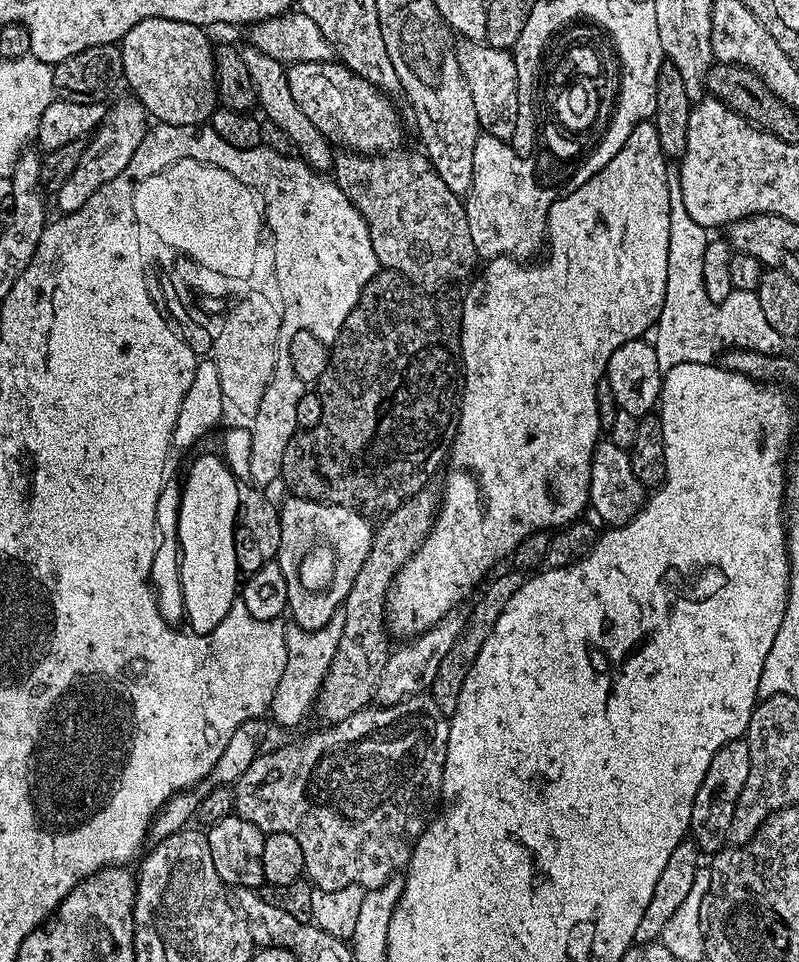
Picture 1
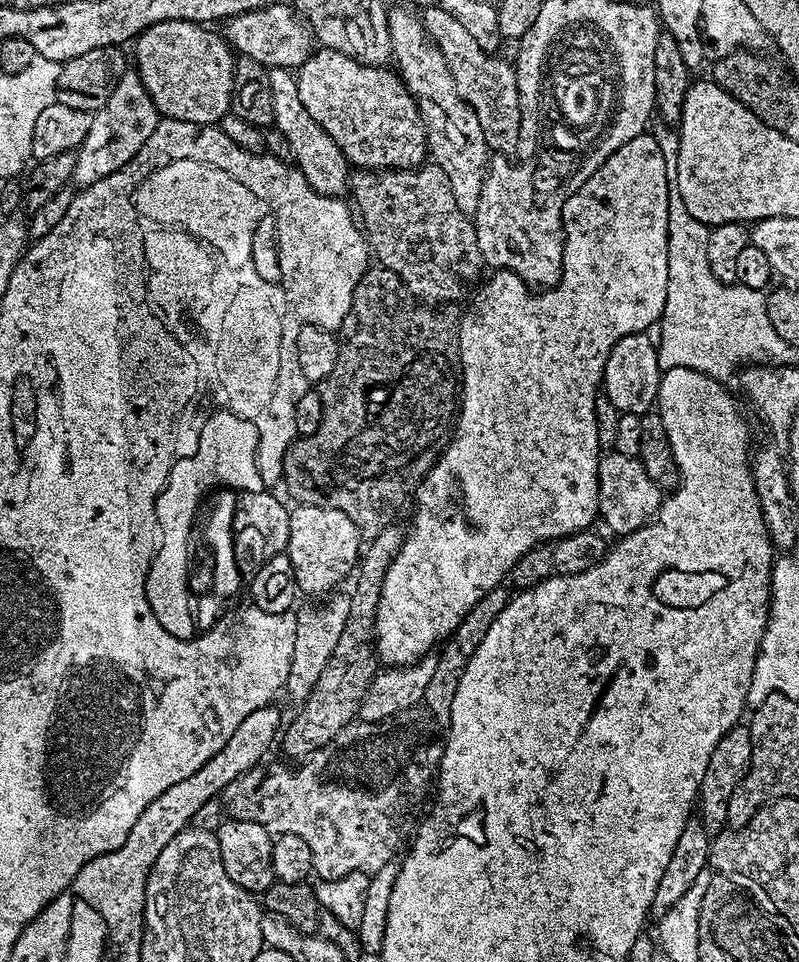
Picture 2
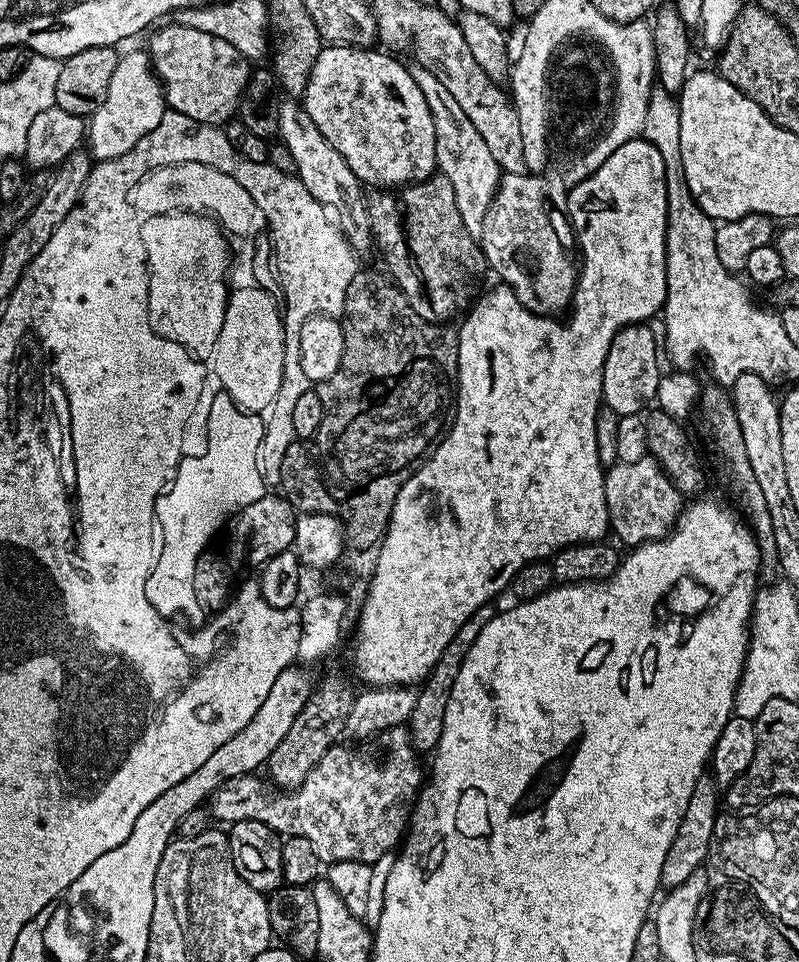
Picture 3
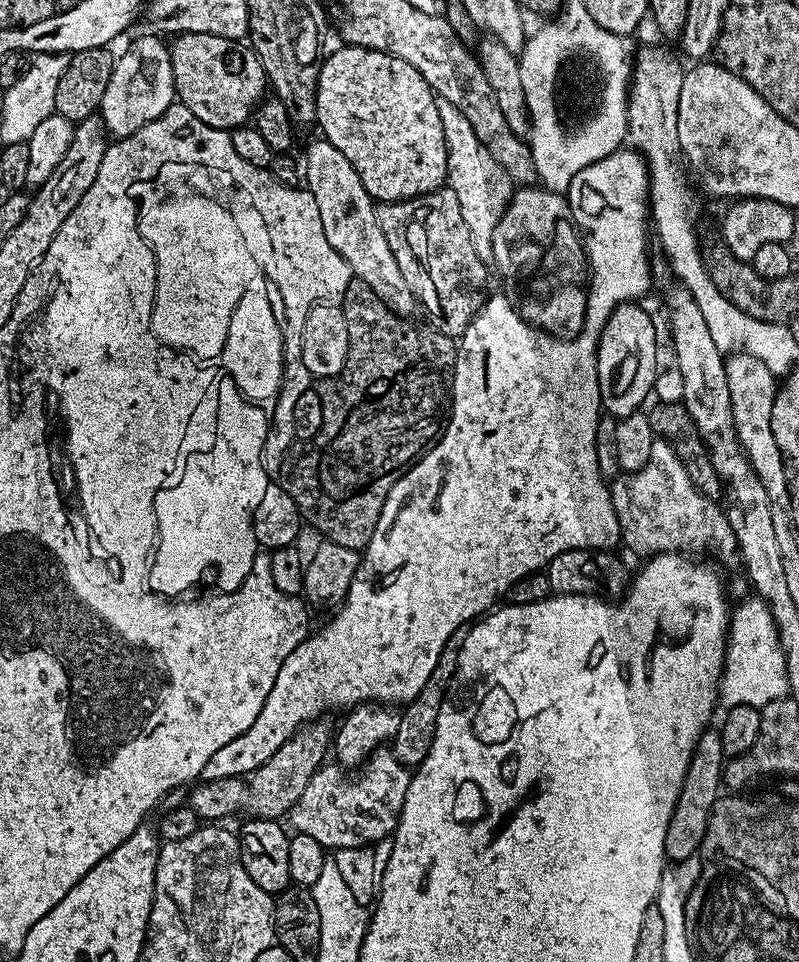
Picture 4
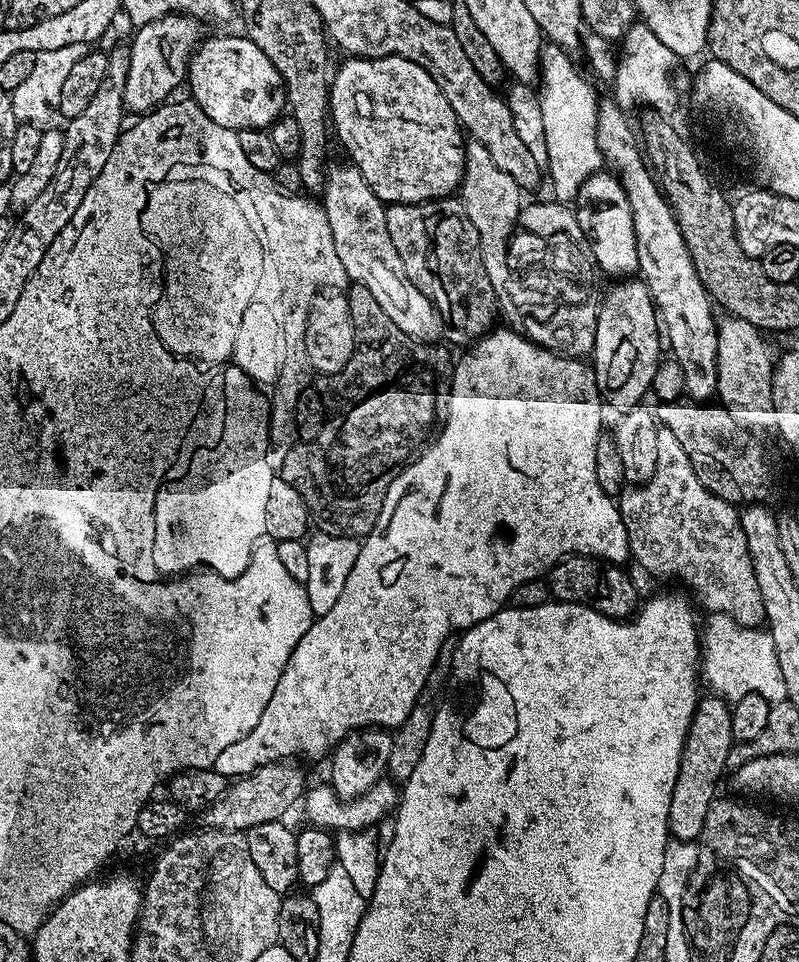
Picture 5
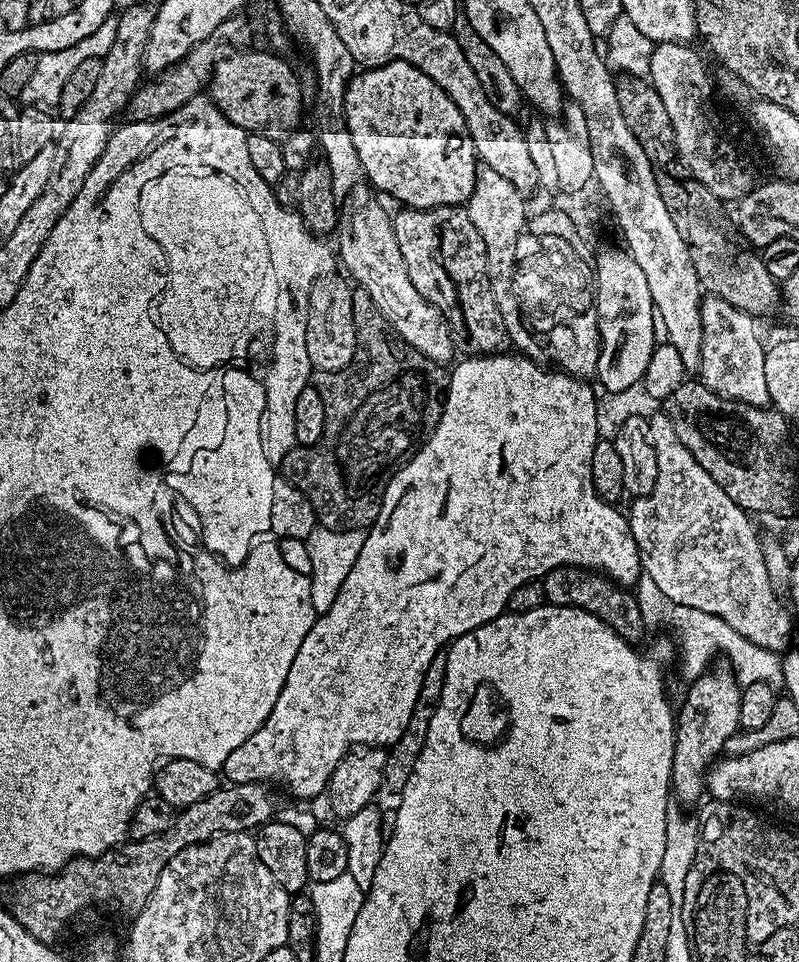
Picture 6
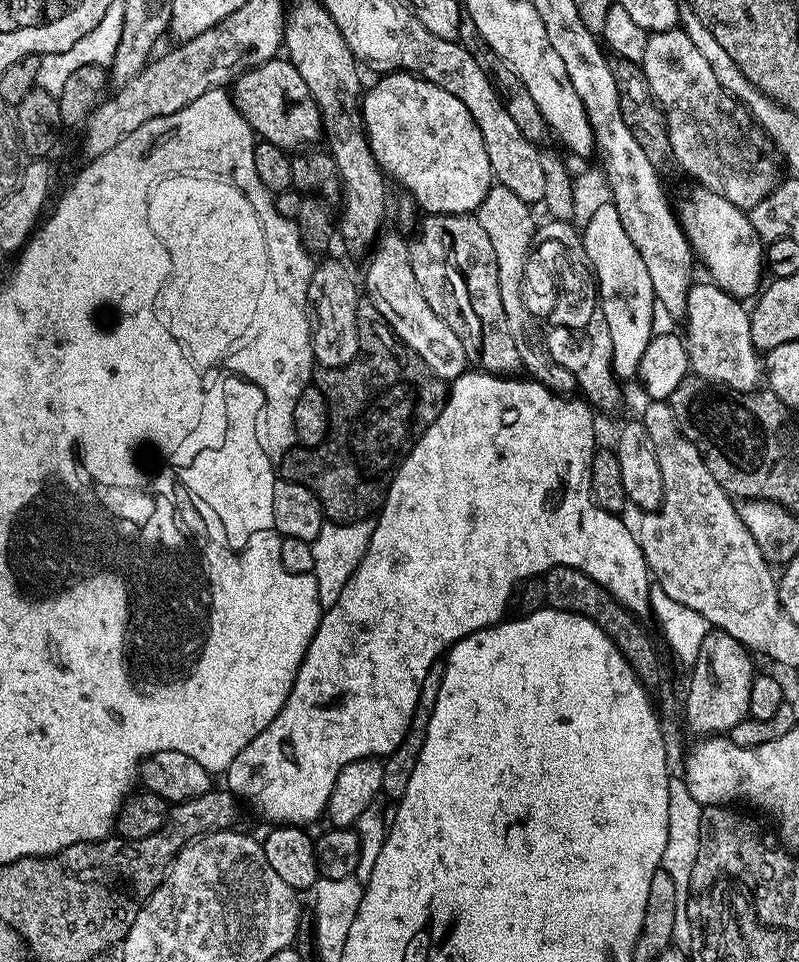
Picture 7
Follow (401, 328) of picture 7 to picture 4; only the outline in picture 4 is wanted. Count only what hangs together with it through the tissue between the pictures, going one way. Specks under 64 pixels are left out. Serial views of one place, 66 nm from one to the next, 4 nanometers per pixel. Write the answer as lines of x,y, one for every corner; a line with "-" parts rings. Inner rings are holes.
312,140
302,155
302,180
318,206
322,230
326,230
326,242
342,254
353,277
366,282
366,286
370,286
370,290
374,290
390,310
402,317
411,317
411,312
418,308
416,295
410,286
406,286
406,278
402,278
398,270
394,250
390,250
390,242
386,242
386,234
382,234
376,213
377,201
373,200
366,186
362,186
362,178
358,178
354,166
350,166
350,158
346,158
346,154
328,140

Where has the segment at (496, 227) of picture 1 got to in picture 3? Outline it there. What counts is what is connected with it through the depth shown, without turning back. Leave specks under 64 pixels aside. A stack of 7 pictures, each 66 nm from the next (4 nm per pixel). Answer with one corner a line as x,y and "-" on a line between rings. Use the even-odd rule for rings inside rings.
527,171
505,172
501,175
500,185
486,214
486,222
482,222
482,234
478,243
487,267
491,271
493,268
500,275
499,279
514,290
518,302
522,302
522,306
534,314
551,317
571,305
572,295
576,292
578,272
564,253
567,252
565,244
558,238
558,234
554,234
556,220
552,211
559,200
561,203
562,192
560,196
560,188
555,184
555,179
547,180
544,176
546,175
529,174

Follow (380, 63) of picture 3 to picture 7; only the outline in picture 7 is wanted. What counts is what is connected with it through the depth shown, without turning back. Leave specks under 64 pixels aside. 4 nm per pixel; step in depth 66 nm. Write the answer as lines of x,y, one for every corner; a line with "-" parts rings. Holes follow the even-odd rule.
390,72
379,77
380,81
372,89
365,91
362,96
362,111
364,113
364,132
368,136
368,145
378,162
381,172
392,176
405,188
407,195
414,201
417,209
421,208
421,213
445,216
446,214
458,214
467,216
475,213
481,202
486,198
486,194
494,187
494,177
490,166
490,157
486,154
486,142
482,142
482,132
470,118
470,110
466,110
466,102
462,98
454,98
450,90
442,90
442,86
434,86
434,82
424,79
423,76
415,76
413,72

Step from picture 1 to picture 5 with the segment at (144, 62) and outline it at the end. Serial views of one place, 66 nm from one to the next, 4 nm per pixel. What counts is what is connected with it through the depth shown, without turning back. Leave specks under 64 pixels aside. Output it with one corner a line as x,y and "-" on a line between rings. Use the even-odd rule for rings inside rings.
243,34
237,36
212,36
200,41
198,47
188,61
188,71
186,77
186,88
189,88
191,99
203,110
208,118
218,126
223,128
262,128
271,129
273,122
285,115
288,95
284,92
284,82
282,74
254,46
254,42

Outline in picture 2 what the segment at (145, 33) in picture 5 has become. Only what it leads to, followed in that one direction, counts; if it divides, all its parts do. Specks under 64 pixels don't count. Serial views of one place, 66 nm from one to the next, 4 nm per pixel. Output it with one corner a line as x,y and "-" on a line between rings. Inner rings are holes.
126,70
106,105
93,113
90,131
76,152
73,183
88,187
128,165
134,154
146,144
147,138
154,134
159,119
159,112
140,76
134,70

